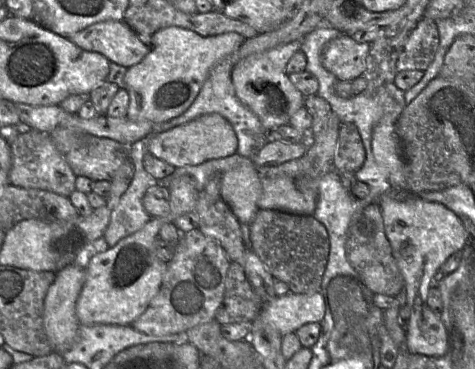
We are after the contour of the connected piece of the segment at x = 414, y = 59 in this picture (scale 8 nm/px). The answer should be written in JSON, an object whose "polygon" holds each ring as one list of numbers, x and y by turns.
{"polygon":[[423,17,409,33,396,62,397,72,425,71,433,62,439,47,439,31,434,20]]}

